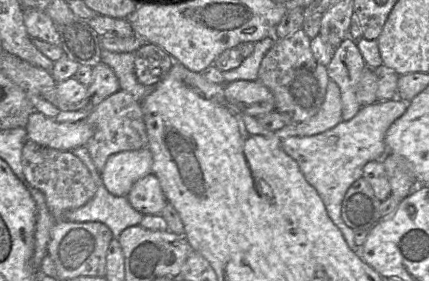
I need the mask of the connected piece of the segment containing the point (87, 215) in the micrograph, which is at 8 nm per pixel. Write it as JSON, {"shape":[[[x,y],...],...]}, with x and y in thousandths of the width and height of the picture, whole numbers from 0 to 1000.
{"shape":[[[191,520],[175,527],[166,541],[203,594],[228,665],[212,712],[186,740],[156,751],[147,776],[163,790],[235,790],[259,819],[268,851],[277,847],[289,815],[324,801],[336,765],[305,733],[294,698],[266,698],[252,683],[238,648],[235,612],[224,601],[203,527]]]}

